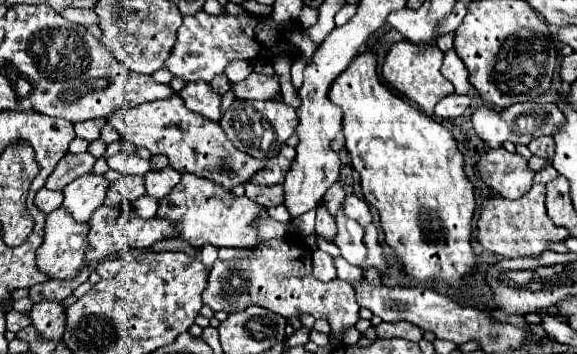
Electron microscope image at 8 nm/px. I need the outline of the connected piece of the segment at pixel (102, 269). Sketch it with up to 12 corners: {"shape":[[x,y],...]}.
{"shape":[[120,260],[102,262],[96,272],[110,278],[122,268]]}

